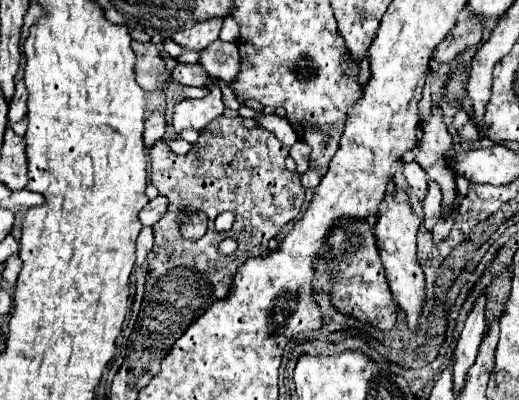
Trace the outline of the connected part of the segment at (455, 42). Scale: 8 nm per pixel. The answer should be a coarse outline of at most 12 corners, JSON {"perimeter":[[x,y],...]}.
{"perimeter":[[460,18],[436,48],[434,60],[450,66],[482,40],[482,20]]}

